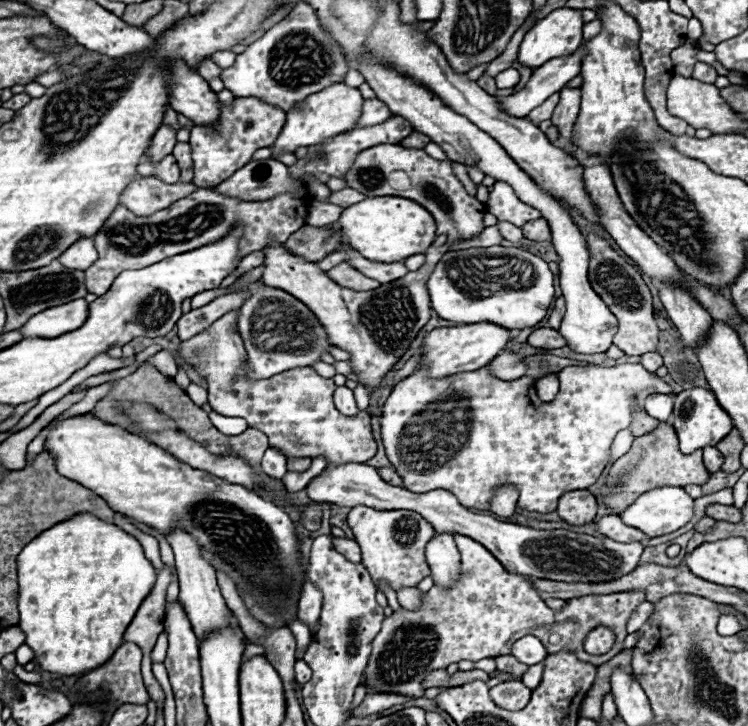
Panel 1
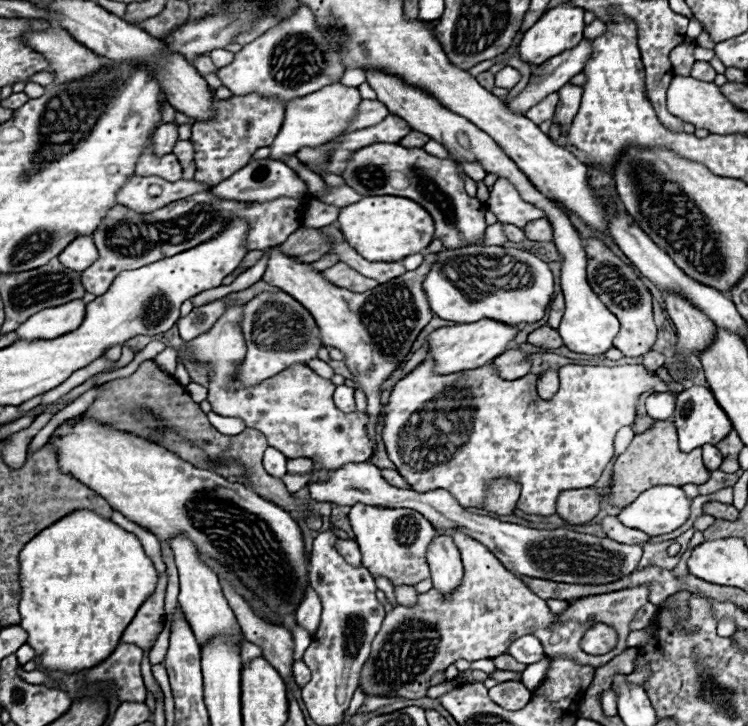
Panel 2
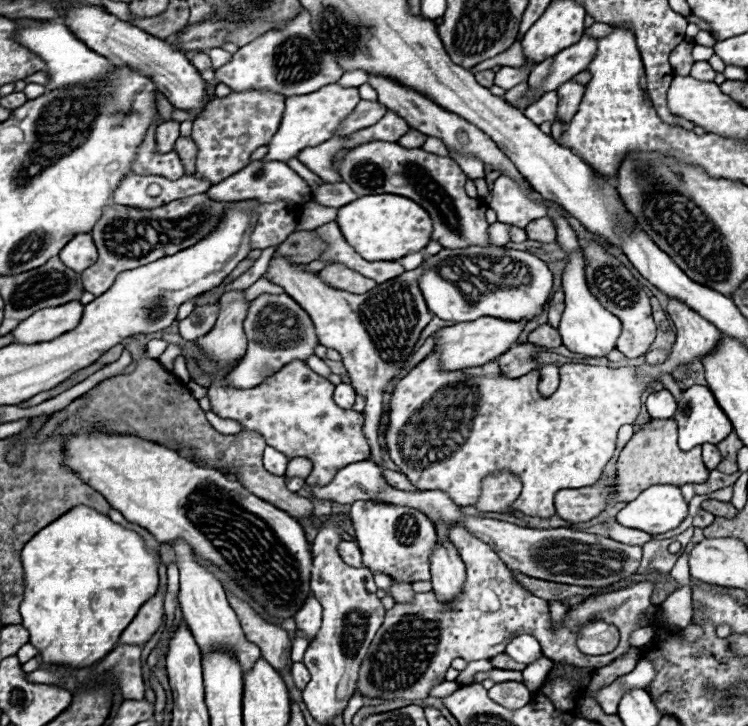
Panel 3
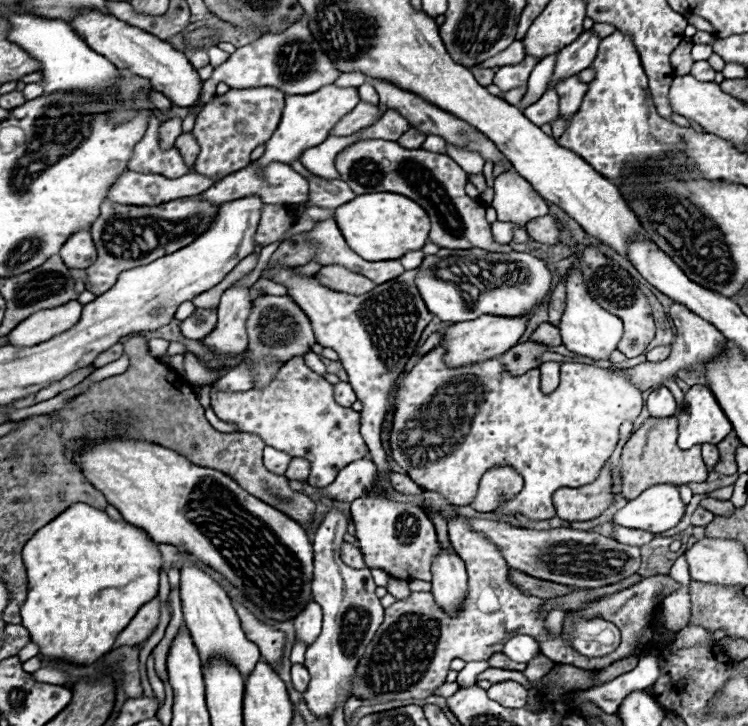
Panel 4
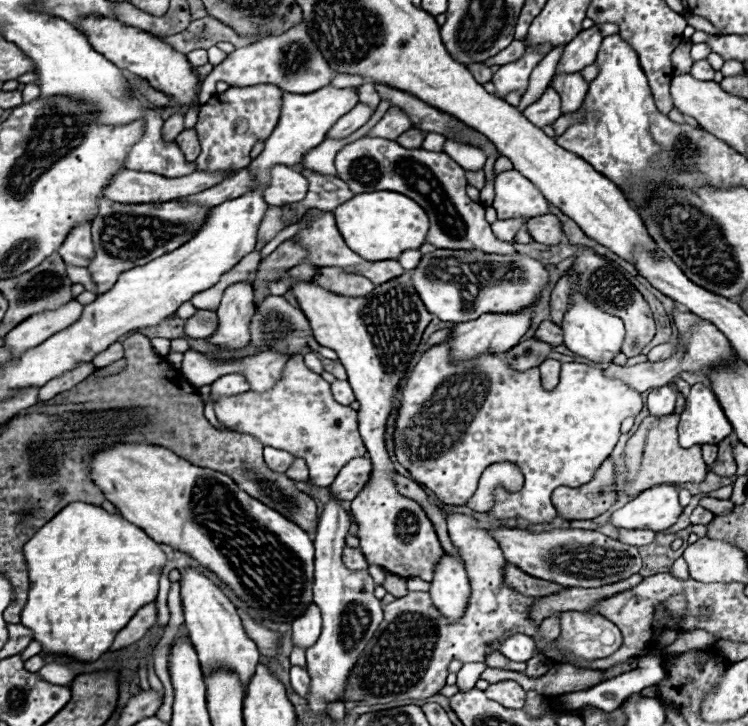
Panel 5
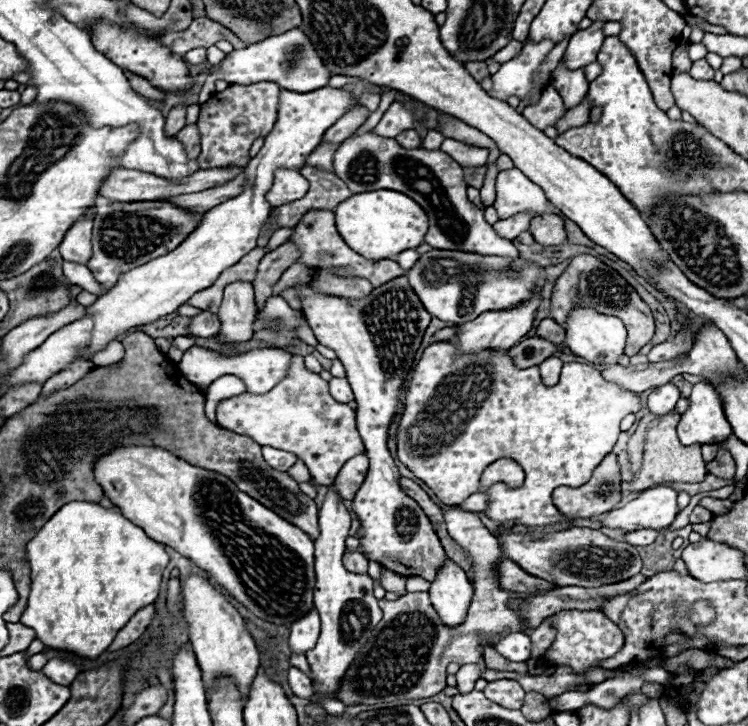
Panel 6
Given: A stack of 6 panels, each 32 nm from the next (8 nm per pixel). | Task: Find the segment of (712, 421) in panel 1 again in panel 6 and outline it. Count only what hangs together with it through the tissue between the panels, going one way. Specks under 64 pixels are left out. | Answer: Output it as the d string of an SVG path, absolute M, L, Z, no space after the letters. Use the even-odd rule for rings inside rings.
M694 384L690 400L690 410L686 410L678 422L678 436L684 446L722 442L732 434L724 414L722 398L712 384Z

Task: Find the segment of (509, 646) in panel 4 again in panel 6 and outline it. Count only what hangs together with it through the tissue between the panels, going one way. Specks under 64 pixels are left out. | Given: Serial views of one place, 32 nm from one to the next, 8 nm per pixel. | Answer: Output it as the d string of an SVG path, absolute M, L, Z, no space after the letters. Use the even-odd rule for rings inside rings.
M512 632L494 644L496 652L512 662L526 662L530 658L532 642L526 632Z

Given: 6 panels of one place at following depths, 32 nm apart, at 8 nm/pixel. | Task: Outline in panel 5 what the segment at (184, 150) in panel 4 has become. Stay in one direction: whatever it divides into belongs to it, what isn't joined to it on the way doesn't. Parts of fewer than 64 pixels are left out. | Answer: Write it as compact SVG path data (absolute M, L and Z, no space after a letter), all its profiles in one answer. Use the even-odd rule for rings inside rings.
M194 128L182 130L180 136L176 136L176 142L180 144L186 160L196 160L198 158L198 154L200 154L200 142L198 142L198 136L196 136Z

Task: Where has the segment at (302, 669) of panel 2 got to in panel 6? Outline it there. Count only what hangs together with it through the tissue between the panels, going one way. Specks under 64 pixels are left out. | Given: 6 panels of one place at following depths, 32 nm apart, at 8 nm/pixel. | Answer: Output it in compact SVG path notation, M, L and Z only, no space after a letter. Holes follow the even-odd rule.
M290 668L288 670L288 684L292 688L292 692L298 696L298 698L304 698L304 700L310 700L314 690L312 690L312 682L306 674L302 674L298 668Z

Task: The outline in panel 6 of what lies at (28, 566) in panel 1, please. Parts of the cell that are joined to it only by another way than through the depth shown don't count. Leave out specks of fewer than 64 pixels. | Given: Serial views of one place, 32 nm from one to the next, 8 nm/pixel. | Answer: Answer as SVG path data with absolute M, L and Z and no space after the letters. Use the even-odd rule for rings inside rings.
M72 502L72 504L66 504L64 508L60 508L56 512L56 516L52 516L52 520L48 520L48 524L44 524L44 528L40 528L40 532L28 542L26 546L26 552L28 552L28 560L30 560L30 568L32 568L32 590L30 590L30 598L28 598L28 606L22 614L22 624L30 626L36 630L36 638L42 640L46 644L46 648L56 648L56 650L68 650L68 652L74 652L76 656L82 656L82 658L98 658L114 640L116 632L120 628L124 628L124 624L128 624L128 620L144 606L152 604L156 598L158 598L158 592L160 592L160 580L162 580L162 574L164 574L164 568L168 566L170 562L170 556L166 554L164 550L164 544L160 542L154 542L152 538L148 538L144 534L142 528L134 526L130 520L126 520L120 512L118 506L112 506L112 508L104 508L100 504L90 504L90 502Z

